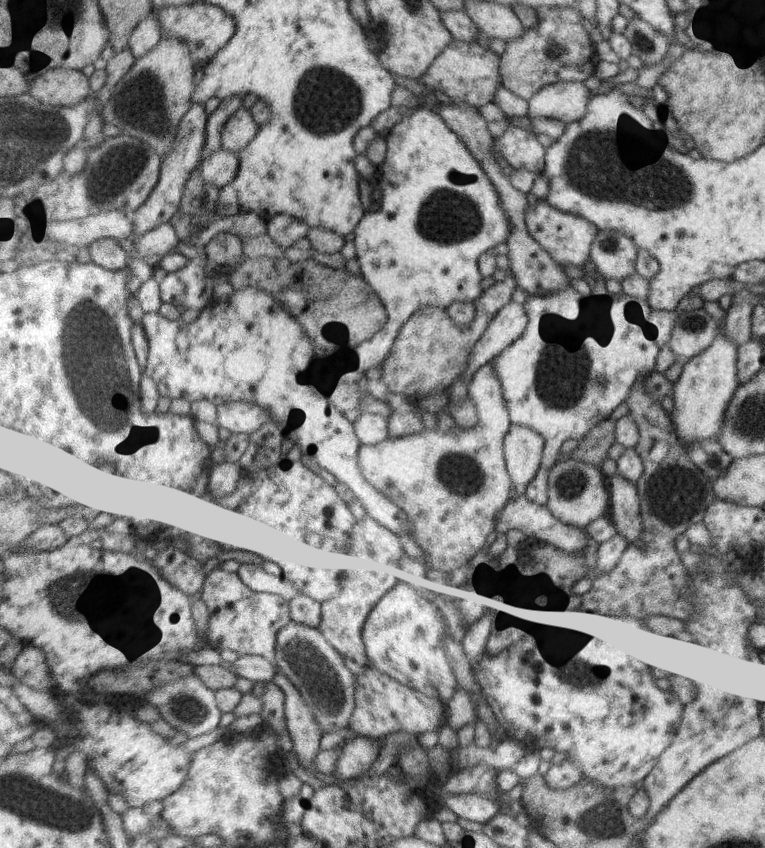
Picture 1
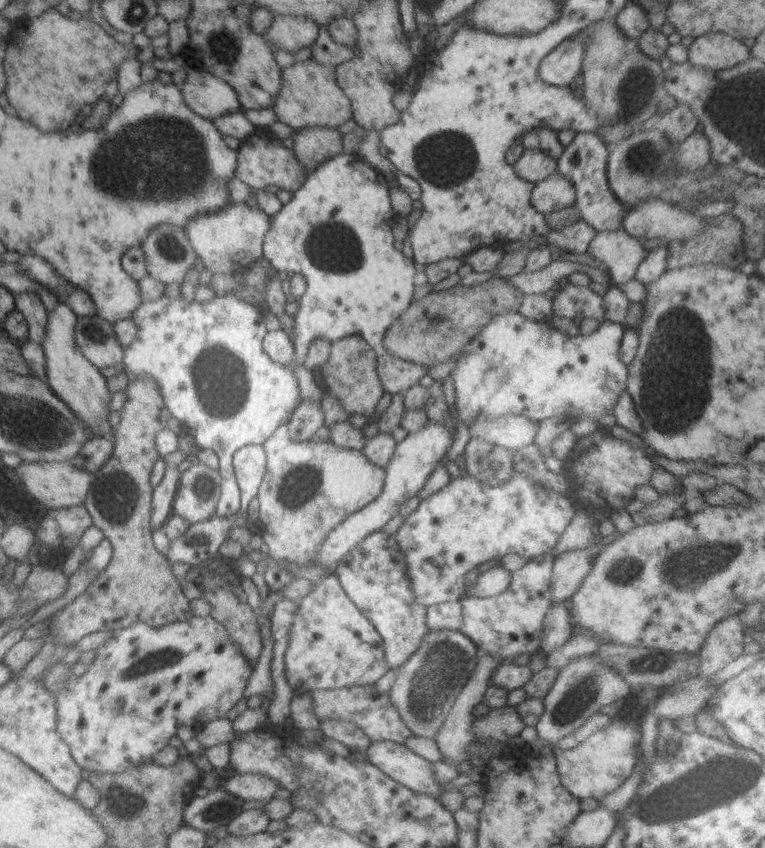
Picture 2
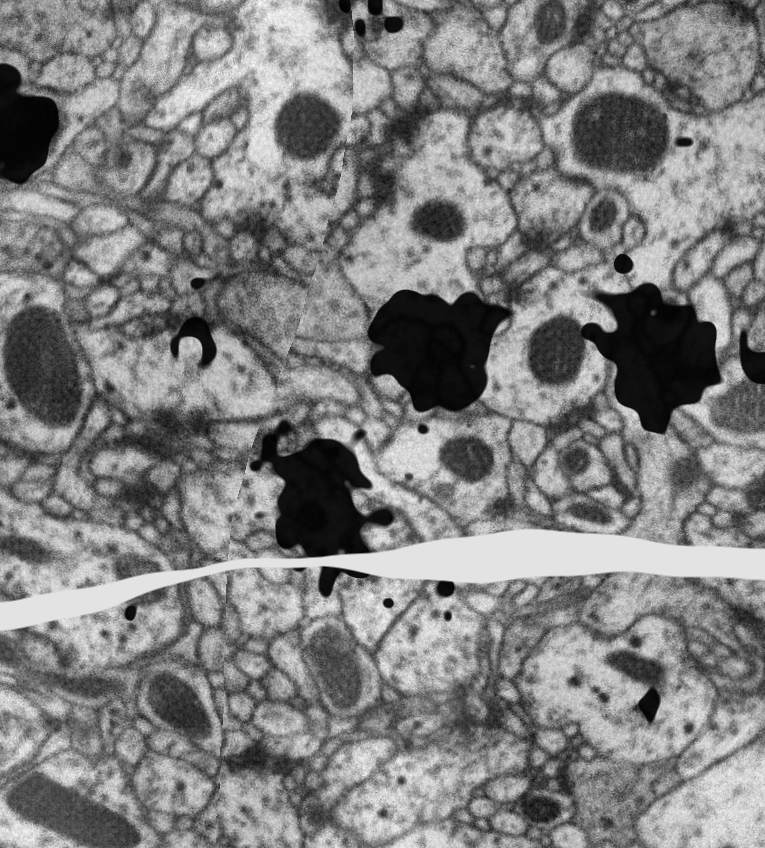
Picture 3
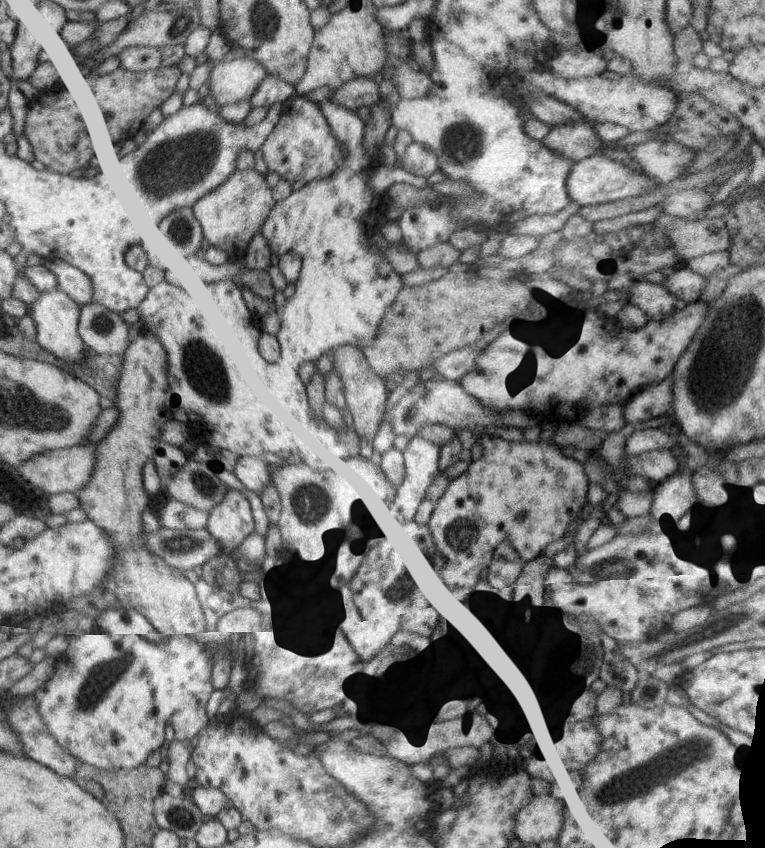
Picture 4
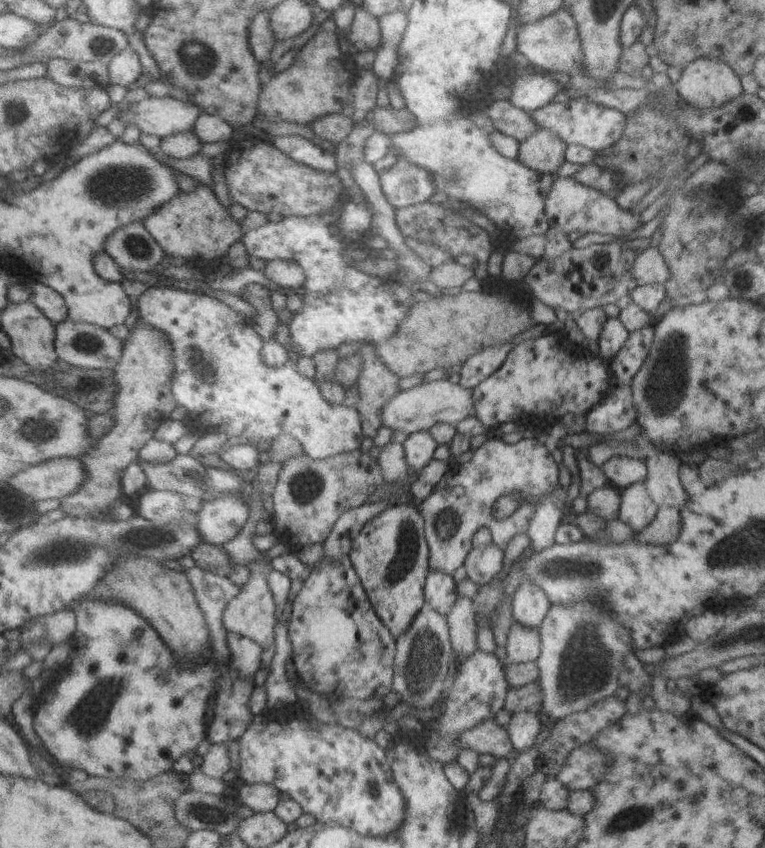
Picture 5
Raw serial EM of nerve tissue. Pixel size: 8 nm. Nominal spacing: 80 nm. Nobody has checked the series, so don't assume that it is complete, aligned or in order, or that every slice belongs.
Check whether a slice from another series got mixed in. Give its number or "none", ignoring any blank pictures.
none

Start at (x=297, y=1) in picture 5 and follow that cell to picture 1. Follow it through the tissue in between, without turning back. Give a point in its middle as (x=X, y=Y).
(x=493, y=20)

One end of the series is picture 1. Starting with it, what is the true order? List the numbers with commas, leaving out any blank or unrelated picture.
1, 2, 3, 4, 5

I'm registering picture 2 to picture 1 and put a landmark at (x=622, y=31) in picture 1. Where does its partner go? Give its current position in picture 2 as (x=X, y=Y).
(x=156, y=12)

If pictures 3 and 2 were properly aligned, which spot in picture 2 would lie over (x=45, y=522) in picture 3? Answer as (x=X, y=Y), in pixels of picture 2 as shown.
(x=704, y=525)

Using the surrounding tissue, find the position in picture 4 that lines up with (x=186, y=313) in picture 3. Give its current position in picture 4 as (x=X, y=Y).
(x=571, y=299)

